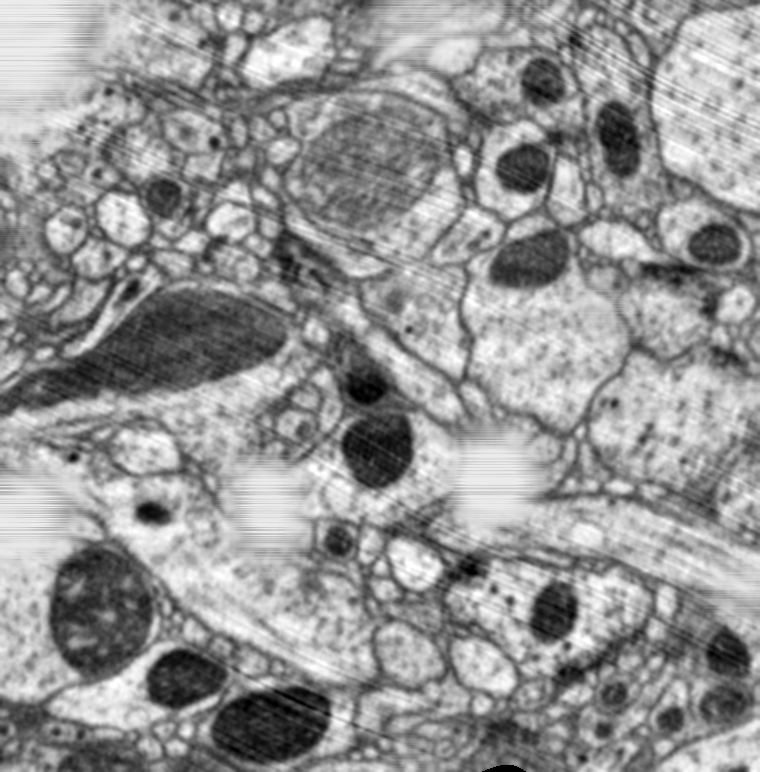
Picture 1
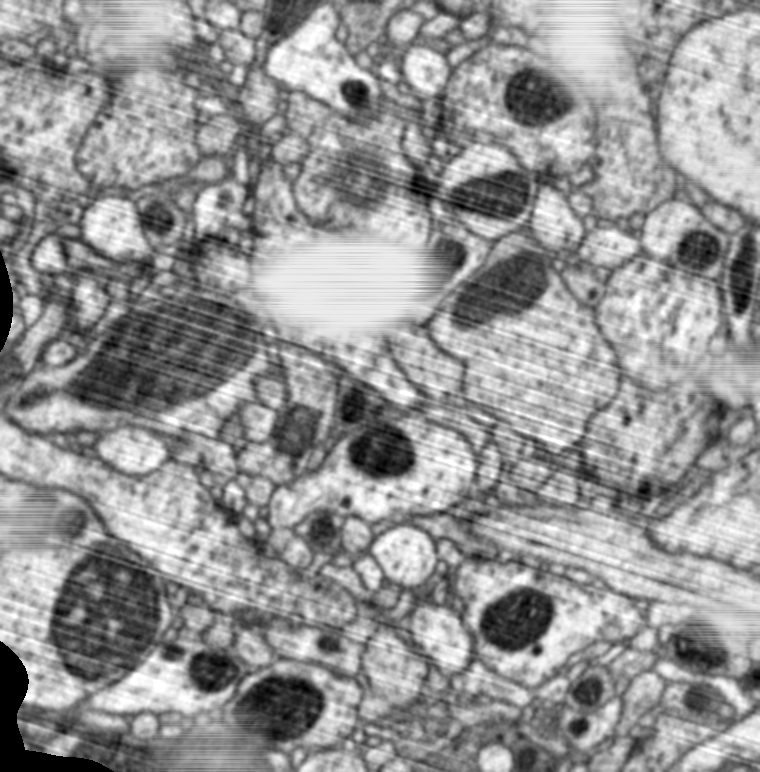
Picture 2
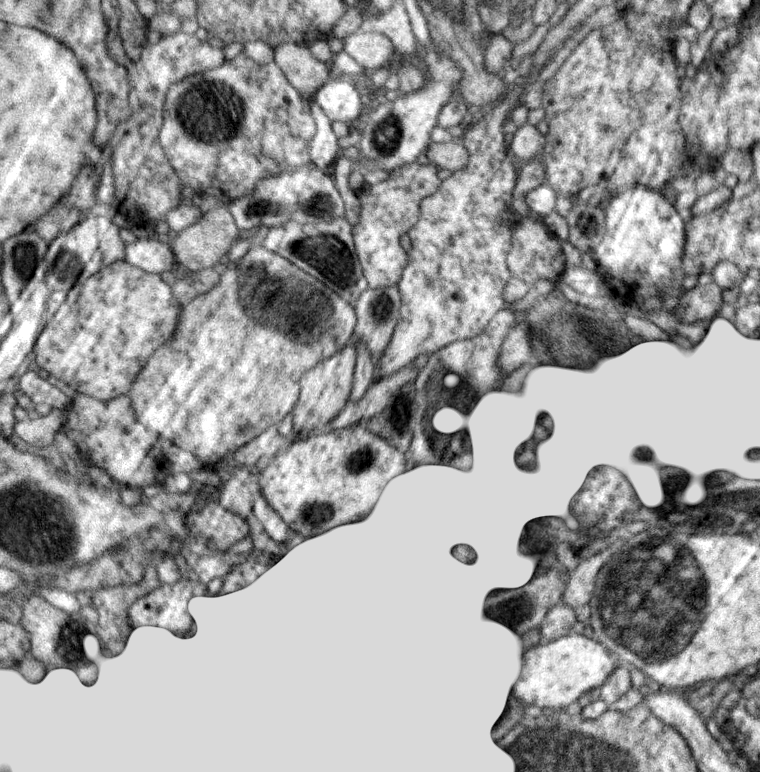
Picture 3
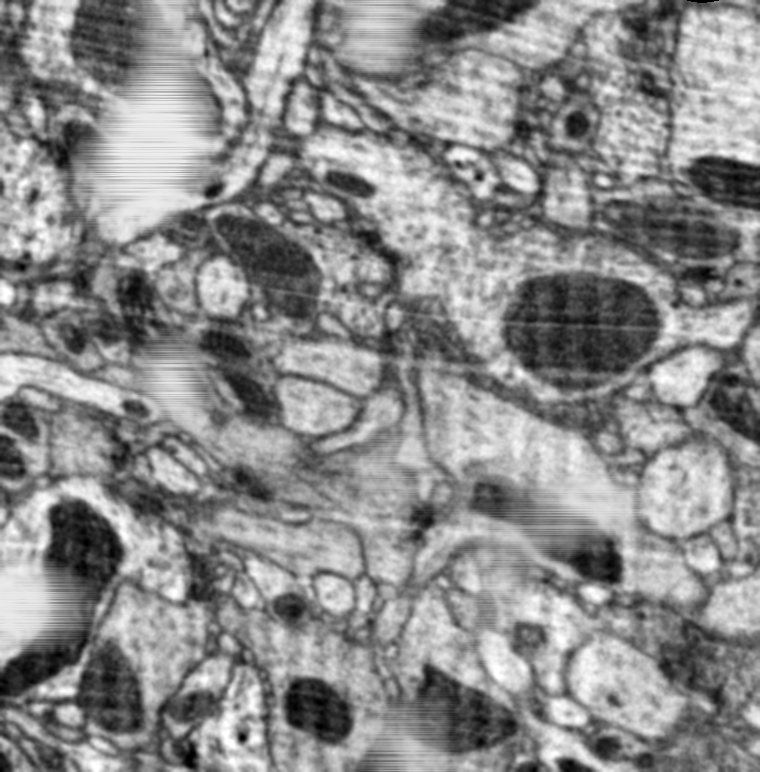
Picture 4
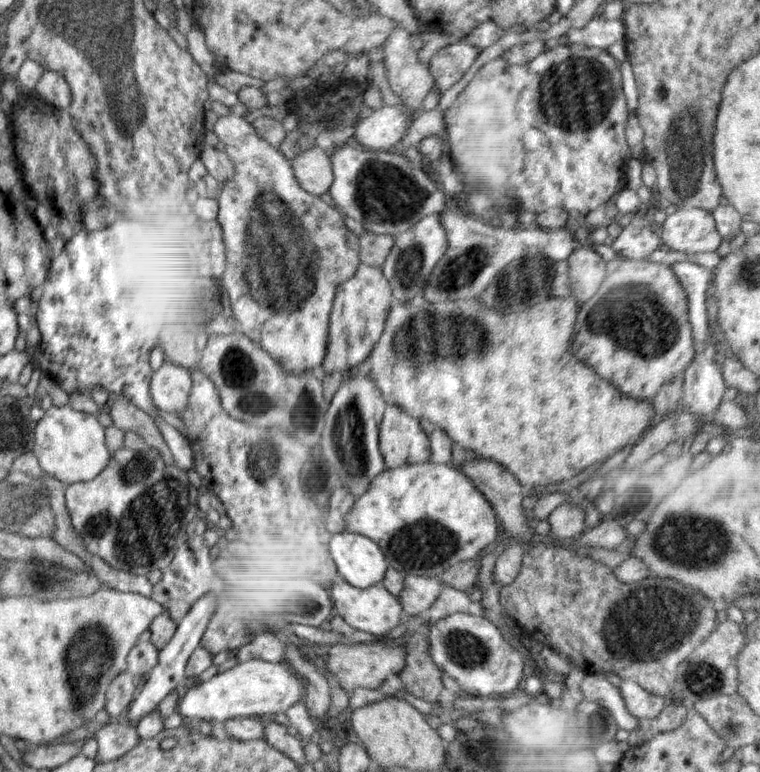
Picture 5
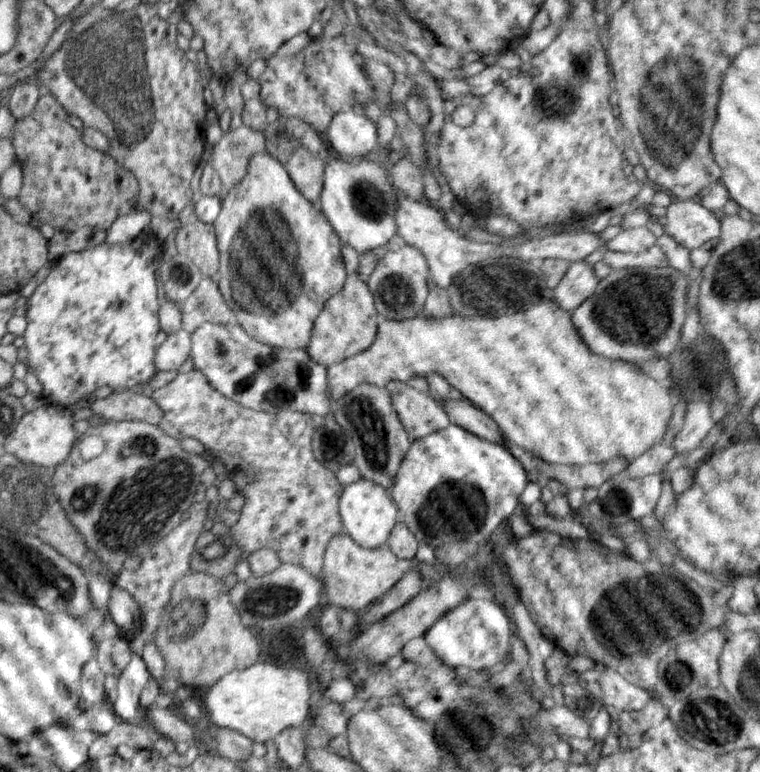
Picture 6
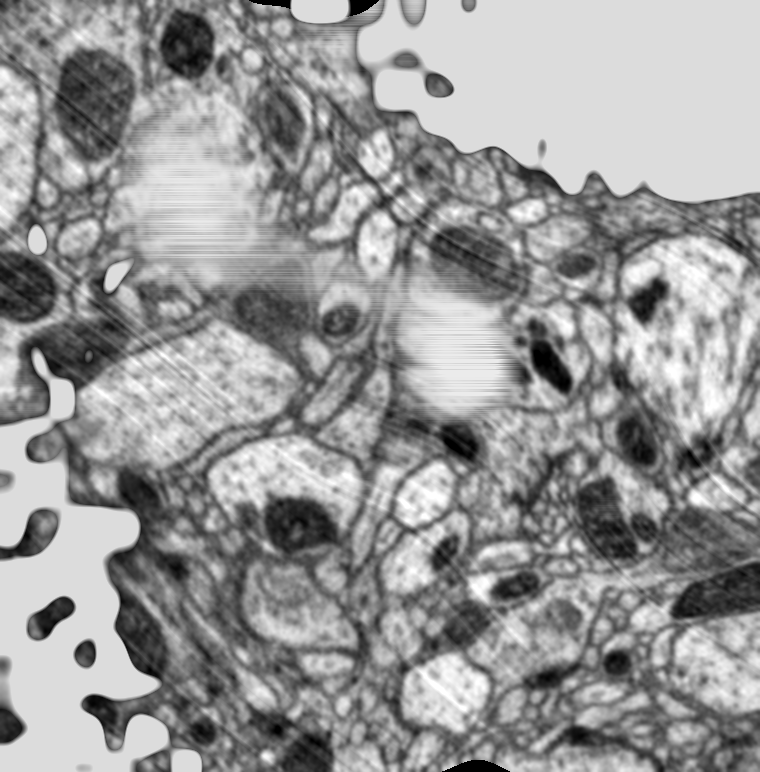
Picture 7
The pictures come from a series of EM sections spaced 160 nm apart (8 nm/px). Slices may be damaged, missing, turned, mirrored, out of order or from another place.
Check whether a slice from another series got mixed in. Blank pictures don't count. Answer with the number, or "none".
4

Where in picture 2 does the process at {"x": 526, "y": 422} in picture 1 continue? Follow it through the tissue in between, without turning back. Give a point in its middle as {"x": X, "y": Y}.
{"x": 514, "y": 448}

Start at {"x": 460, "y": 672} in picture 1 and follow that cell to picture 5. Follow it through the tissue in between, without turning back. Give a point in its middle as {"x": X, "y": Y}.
{"x": 370, "y": 612}

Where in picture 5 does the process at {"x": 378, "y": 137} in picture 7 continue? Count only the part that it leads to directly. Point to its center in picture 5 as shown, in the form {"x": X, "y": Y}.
{"x": 384, "y": 128}

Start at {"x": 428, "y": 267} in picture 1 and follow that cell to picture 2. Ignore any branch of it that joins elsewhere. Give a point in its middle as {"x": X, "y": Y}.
{"x": 440, "y": 377}

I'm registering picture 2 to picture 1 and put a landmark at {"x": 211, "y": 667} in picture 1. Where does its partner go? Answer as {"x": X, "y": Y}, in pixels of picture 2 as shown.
{"x": 216, "y": 659}

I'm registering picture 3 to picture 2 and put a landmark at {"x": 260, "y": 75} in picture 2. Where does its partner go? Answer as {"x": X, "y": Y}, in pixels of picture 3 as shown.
{"x": 494, "y": 86}

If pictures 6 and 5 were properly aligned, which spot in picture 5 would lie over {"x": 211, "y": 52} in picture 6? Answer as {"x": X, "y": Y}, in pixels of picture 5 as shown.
{"x": 206, "y": 66}

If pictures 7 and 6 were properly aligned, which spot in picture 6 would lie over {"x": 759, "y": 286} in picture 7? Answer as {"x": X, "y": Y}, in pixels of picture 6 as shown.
{"x": 21, "y": 311}

